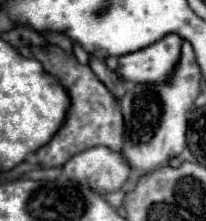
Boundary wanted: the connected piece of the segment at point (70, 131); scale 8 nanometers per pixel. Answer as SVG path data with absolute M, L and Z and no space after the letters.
M47 46L43 54L37 56L45 70L61 80L61 84L69 90L71 96L71 108L67 122L59 128L59 132L53 136L53 140L37 150L37 156L41 158L41 168L51 168L51 166L63 166L69 158L75 154L93 148L93 146L107 146L121 150L123 140L125 140L125 126L123 126L123 114L119 100L107 90L107 86L93 74L89 66L83 66L75 60L73 54L65 52L63 48L57 46Z

